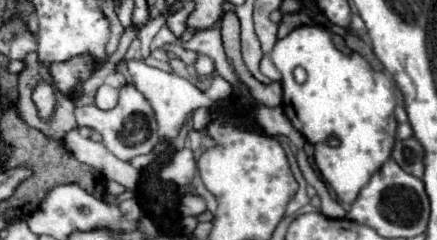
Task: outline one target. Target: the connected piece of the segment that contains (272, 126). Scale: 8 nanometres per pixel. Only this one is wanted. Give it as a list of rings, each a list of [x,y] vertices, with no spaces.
[[[258,106],[256,110],[256,122],[270,134],[270,136],[288,136],[290,142],[296,146],[298,150],[298,158],[300,162],[304,160],[304,136],[292,126],[292,122],[288,122],[284,110],[280,106],[270,108],[270,106]]]

